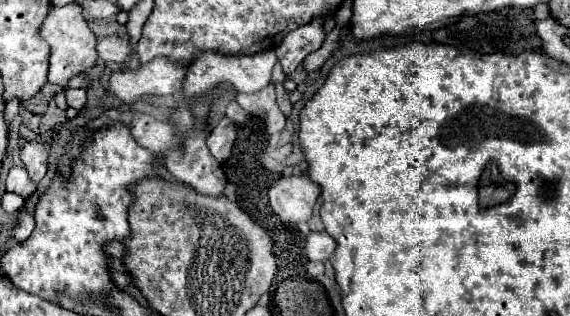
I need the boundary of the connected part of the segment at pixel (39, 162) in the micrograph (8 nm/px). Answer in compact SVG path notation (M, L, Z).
M25 143L21 147L21 161L25 163L25 169L29 177L39 183L47 173L47 157L51 153L51 143Z

